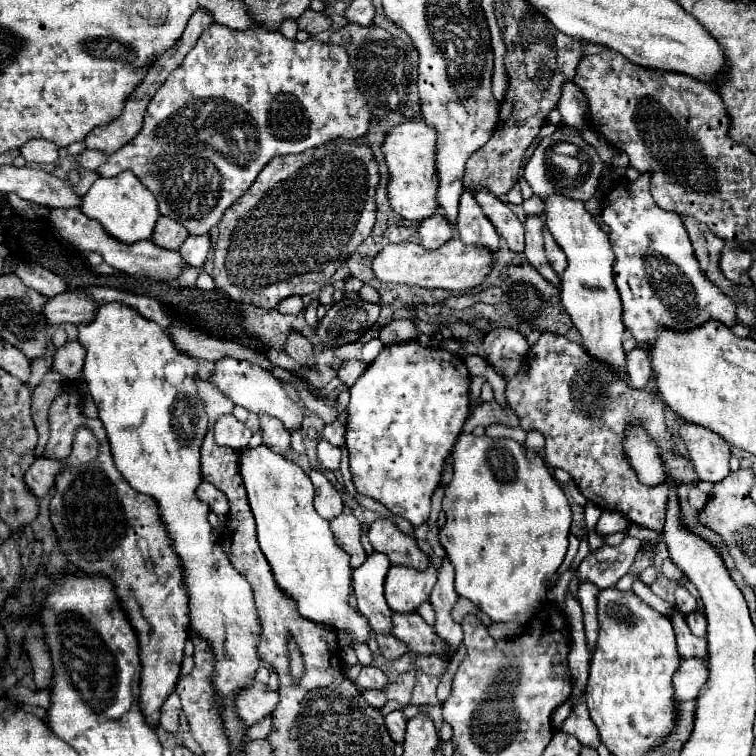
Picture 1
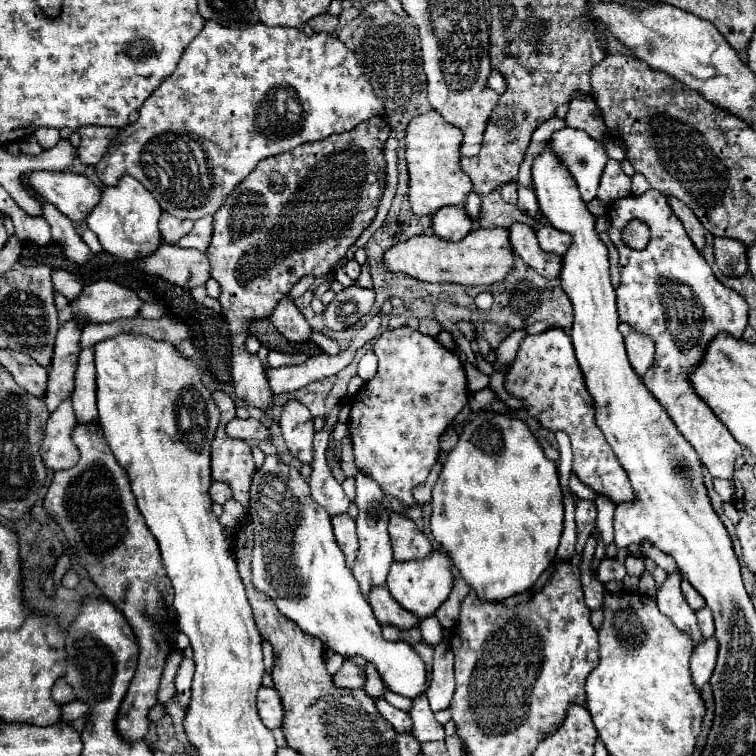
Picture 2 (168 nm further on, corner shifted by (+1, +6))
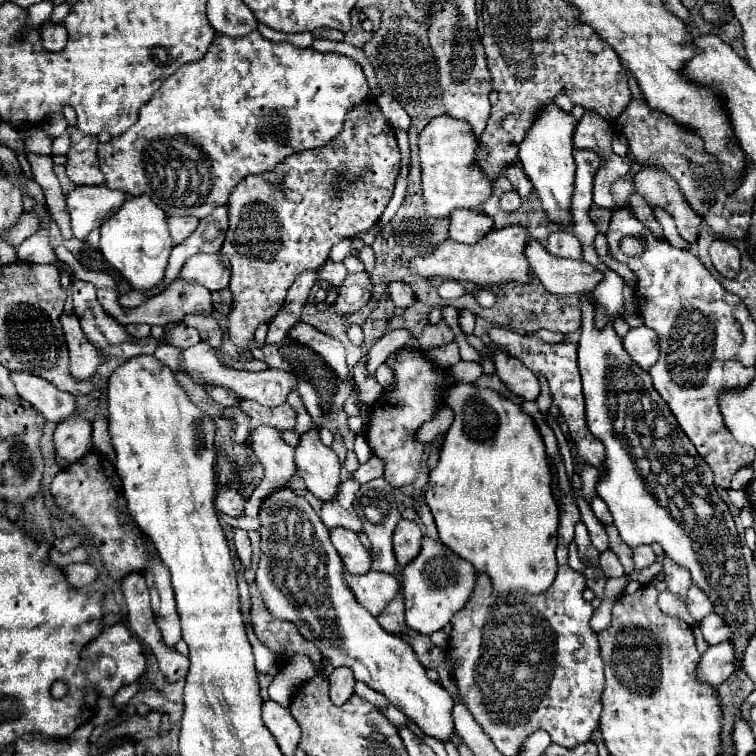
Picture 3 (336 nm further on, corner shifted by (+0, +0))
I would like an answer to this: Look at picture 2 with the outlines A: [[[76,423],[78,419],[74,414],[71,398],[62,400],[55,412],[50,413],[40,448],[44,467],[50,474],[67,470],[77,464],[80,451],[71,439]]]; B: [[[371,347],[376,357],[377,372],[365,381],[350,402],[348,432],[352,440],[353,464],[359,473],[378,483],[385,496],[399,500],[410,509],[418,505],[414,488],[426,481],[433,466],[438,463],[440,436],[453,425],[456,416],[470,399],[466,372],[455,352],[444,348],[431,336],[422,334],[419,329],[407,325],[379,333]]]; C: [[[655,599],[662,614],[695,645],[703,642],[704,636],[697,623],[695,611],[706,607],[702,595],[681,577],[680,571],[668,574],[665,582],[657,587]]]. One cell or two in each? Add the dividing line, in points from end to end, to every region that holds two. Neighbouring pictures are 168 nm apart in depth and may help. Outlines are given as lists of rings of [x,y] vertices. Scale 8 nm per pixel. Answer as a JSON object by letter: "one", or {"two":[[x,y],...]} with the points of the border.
{"A":"one","B":"one","C":{"two":[[682,578],[680,580],[681,594],[685,602],[694,611]]}}

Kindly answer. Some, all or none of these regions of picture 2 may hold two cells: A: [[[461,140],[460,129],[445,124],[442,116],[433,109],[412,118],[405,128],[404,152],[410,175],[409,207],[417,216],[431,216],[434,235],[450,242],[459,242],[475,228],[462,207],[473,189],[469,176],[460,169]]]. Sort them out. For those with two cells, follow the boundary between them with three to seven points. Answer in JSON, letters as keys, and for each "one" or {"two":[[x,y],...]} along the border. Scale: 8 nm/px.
{"A":{"two":[[461,206],[459,204],[443,205],[431,217]]}}

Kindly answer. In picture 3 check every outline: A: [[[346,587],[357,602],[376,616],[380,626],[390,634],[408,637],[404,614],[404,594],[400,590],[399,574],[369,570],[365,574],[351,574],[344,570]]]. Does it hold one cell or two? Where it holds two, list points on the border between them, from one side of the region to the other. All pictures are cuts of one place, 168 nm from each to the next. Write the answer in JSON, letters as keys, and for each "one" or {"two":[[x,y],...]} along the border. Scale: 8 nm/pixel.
{"A":{"two":[[399,589],[388,603],[378,616]]}}

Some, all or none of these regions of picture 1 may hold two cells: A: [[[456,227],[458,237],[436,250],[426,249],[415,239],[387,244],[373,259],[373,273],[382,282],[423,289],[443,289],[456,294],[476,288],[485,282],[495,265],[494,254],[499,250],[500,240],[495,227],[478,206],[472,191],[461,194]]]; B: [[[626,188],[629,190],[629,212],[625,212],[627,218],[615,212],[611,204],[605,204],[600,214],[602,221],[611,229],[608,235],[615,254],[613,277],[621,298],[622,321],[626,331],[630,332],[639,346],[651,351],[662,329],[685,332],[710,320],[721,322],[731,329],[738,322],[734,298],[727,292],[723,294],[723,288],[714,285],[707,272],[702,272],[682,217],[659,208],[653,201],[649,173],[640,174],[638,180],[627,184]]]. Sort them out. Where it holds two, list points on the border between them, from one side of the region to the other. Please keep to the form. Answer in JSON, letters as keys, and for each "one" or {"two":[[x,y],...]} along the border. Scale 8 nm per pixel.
{"A":{"two":[[459,236],[464,243],[483,245],[494,253]]},"B":"one"}

